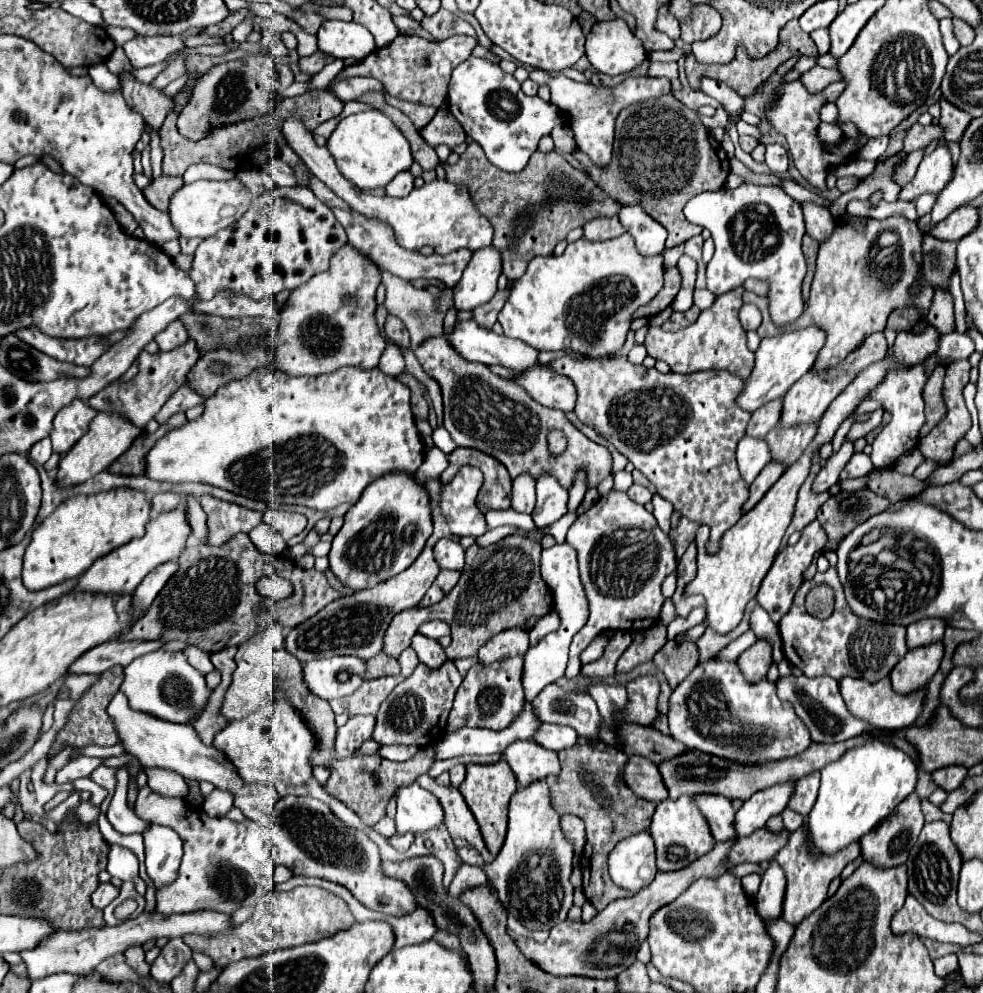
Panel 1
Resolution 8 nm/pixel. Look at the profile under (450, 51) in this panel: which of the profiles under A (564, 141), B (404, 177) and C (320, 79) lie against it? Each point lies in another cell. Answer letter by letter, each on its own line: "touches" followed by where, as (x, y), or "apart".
A: apart
B: apart
C: touches (334, 77)

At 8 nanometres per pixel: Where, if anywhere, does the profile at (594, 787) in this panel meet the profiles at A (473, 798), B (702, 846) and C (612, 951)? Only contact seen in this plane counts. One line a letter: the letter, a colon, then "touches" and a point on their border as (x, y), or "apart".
A: apart
B: touches (651, 816)
C: touches (615, 899)

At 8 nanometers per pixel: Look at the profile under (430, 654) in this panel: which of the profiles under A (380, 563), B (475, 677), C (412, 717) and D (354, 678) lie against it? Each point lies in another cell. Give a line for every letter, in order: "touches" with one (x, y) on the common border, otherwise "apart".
A: apart
B: apart
C: touches (432, 667)
D: apart

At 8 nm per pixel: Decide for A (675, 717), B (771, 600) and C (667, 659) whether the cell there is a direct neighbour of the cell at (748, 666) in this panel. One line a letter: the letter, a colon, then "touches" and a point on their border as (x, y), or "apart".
A: touches (744, 677)
B: apart
C: apart

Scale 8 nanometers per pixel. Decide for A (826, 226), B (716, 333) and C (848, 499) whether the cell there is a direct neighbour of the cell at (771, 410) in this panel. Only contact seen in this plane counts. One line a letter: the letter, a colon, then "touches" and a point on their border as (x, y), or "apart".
A: apart
B: apart
C: apart

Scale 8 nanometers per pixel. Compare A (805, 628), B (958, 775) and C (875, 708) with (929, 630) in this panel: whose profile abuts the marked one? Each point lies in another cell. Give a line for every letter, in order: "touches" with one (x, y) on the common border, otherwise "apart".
A: touches (905, 639)
B: apart
C: apart

